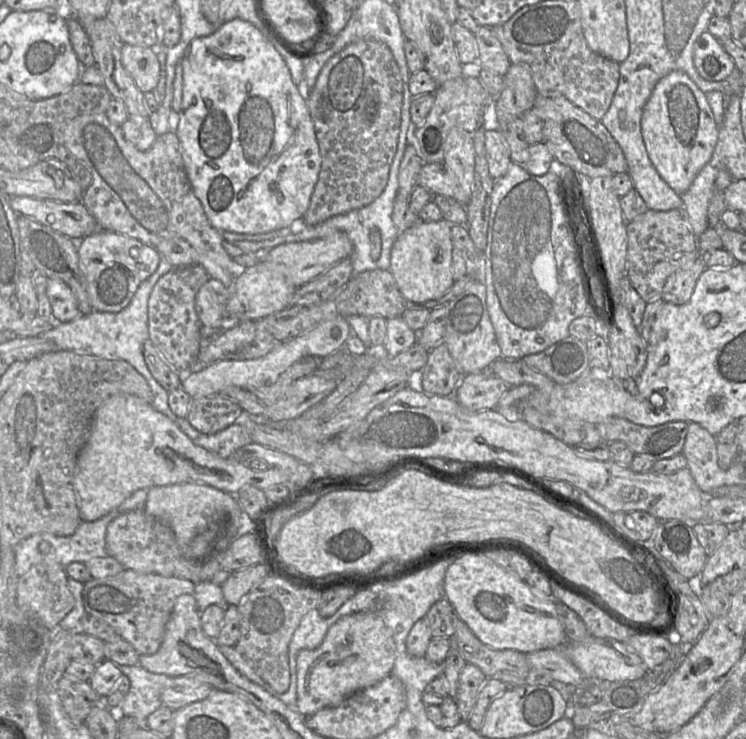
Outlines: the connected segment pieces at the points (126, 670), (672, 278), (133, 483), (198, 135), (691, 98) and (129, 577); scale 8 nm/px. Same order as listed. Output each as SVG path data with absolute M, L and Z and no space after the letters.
M140 664L119 668L130 680L130 689L120 703L122 714L145 723L147 717L162 706L161 692L172 677L152 673Z
M700 258L679 268L666 279L661 299L674 305L687 303L700 275L706 269Z
M135 395L109 397L95 412L87 441L77 458L74 488L82 521L102 518L138 489L181 483L201 483L234 495L246 485L264 491L276 484L287 484L288 474L278 468L255 471L231 458L219 457L196 445L177 424Z
M233 19L223 24L210 36L193 39L189 43L183 59L176 65L173 77L171 78L166 71L166 60L168 52L174 47L175 46L165 47L164 45L151 47L158 56L161 75L156 88L153 90L157 96L158 107L151 113L150 122L156 134L162 135L171 132L168 124L170 112L174 111L178 114L178 126L174 133L179 139L185 170L193 191L200 200L212 226L219 231L229 231L240 234L260 234L283 228L290 228L295 221L303 219L318 181L322 162L321 154L314 124L307 107L307 101L300 95L297 87L292 81L286 63L272 45L271 40L265 37L251 23L241 19Z
M672 71L658 81L646 102L641 133L653 166L661 178L682 195L710 161L718 140L719 125L715 122L706 93L682 71Z
M124 569L116 576L92 578L86 582L83 603L87 615L110 625L139 655L151 655L156 653L162 644L177 598L183 594L193 594L195 586L195 583L184 578Z

